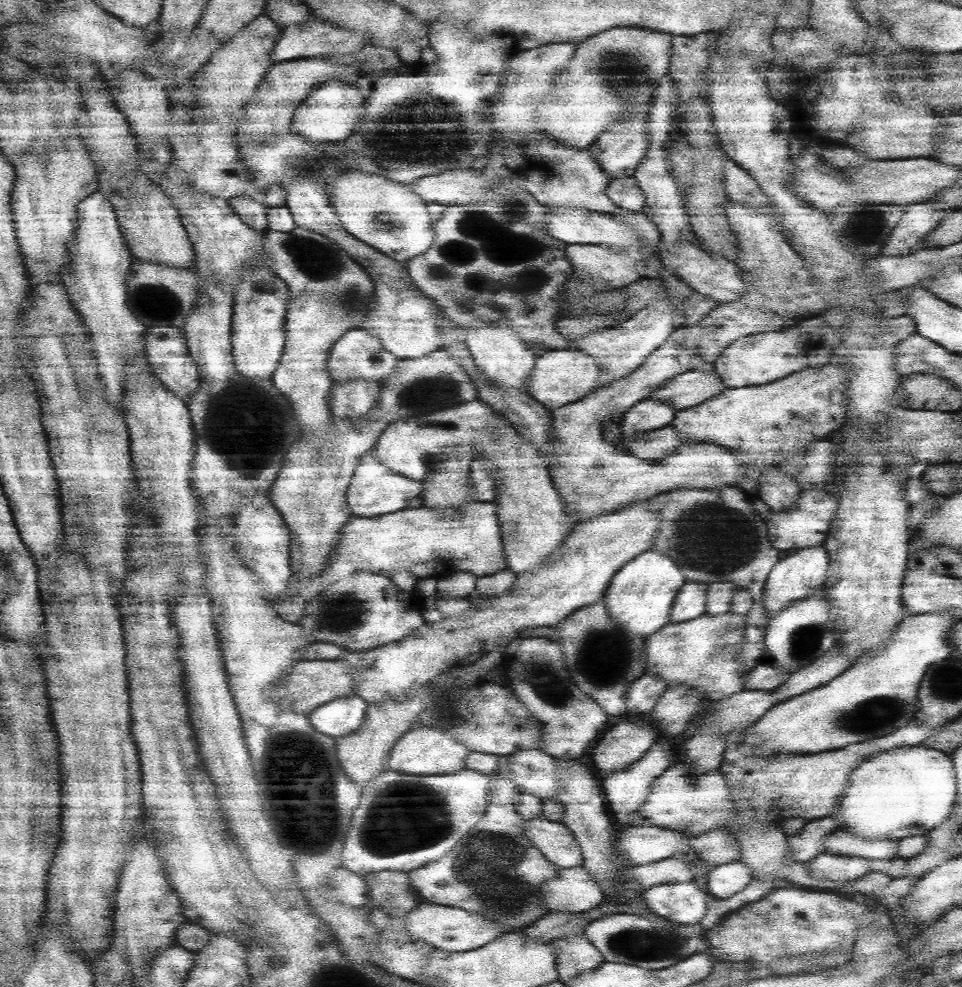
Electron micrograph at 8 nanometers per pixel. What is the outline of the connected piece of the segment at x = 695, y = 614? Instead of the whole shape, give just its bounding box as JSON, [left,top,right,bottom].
[669,581,707,622]

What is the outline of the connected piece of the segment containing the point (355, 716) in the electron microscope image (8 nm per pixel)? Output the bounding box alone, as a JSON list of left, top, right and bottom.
[308,694,368,737]

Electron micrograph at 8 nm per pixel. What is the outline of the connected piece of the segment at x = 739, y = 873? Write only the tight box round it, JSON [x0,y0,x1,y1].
[707,860,753,898]

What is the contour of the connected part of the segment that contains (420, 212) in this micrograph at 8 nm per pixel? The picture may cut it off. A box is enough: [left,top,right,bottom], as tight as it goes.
[326,172,432,260]

